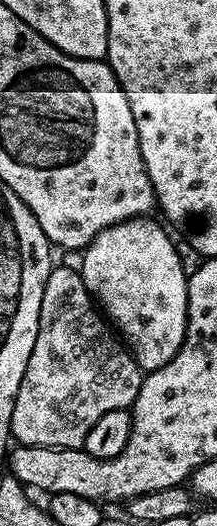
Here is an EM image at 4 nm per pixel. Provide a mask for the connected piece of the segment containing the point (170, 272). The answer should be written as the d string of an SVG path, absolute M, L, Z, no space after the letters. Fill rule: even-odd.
M140 217L114 223L101 233L97 233L95 240L85 248L81 255L83 258L81 274L83 284L87 286L87 292L109 316L110 322L117 328L118 334L125 340L131 354L135 356L135 364L144 373L161 369L182 349L187 328L187 280L189 277L181 269L175 239L167 236L166 229L168 228L162 222L154 223L153 220L154 218L151 217Z

